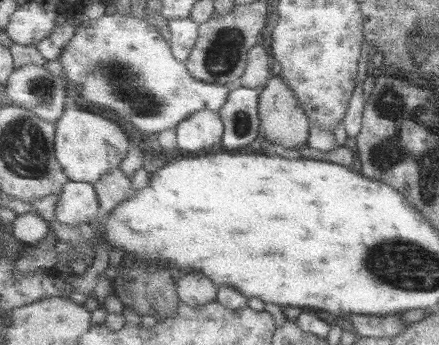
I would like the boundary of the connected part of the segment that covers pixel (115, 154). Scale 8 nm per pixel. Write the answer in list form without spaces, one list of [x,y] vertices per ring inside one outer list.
[[[69,97],[64,117],[56,126],[57,157],[71,181],[96,184],[106,174],[122,167],[122,163],[128,158],[132,144],[124,128],[106,116],[90,112],[84,104],[80,104],[79,97]]]

